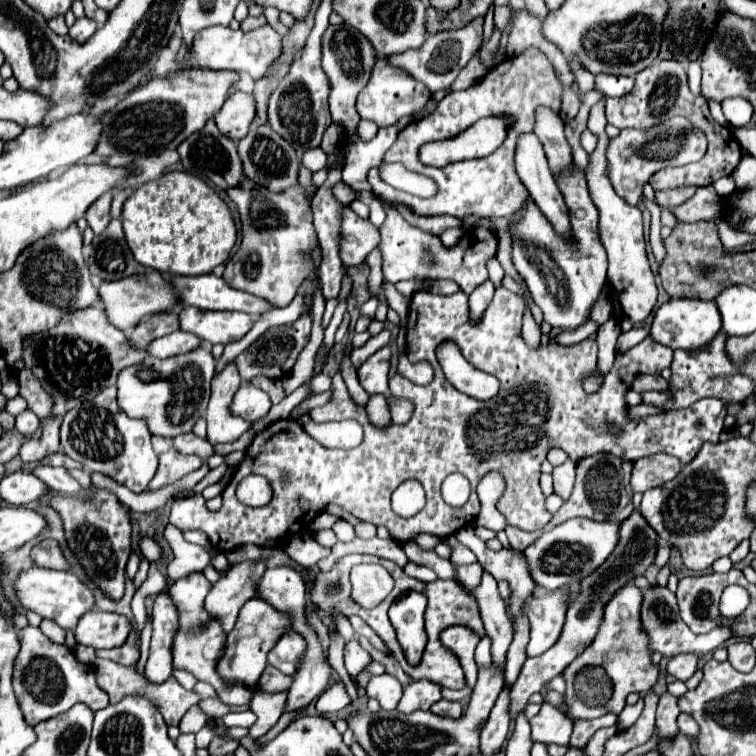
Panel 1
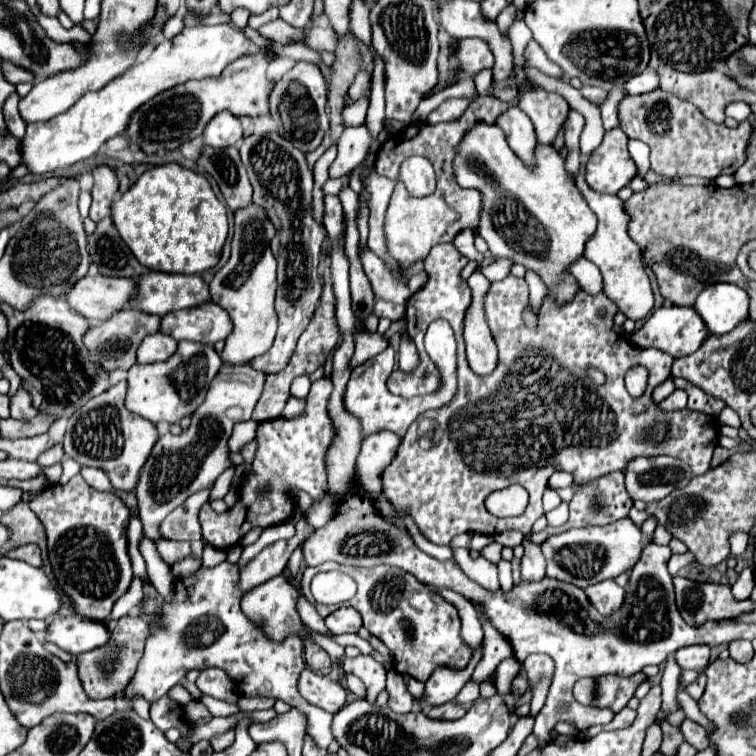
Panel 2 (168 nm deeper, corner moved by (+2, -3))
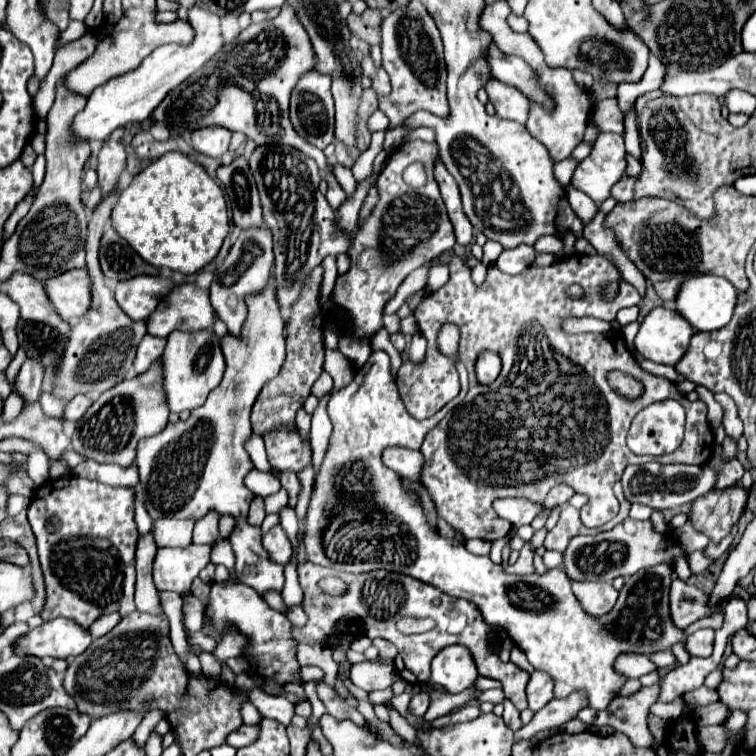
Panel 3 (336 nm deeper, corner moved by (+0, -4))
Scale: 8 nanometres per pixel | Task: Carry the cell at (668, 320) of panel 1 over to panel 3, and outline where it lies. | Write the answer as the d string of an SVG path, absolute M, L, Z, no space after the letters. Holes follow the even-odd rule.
M657 307L647 313L635 337L635 351L649 361L675 365L687 351L695 331L675 311Z

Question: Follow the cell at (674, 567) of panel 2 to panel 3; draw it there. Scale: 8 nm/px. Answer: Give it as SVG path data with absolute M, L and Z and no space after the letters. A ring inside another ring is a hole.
M729 534L725 538L723 538L722 541L719 543L714 543L711 541L704 551L708 557L717 560L724 553L729 551L733 543L734 543L734 537L732 536L732 534Z

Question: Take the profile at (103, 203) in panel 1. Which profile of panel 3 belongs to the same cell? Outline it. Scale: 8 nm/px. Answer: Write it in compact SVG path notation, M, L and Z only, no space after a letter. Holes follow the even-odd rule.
M107 139L103 143L99 157L97 157L97 161L99 161L99 165L97 165L99 187L103 189L103 197L117 187L119 175L125 169L125 159L127 159L127 151L125 151L123 141Z

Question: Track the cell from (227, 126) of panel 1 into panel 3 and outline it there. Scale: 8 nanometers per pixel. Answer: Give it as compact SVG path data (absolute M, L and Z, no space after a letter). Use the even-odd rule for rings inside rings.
M203 127L193 131L193 149L209 157L221 157L227 153L231 131L223 127Z

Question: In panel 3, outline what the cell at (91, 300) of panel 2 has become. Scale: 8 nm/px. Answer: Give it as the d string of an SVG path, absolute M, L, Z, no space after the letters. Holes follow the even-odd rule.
M71 269L45 281L47 297L63 319L79 319L91 303L91 279L85 269Z

